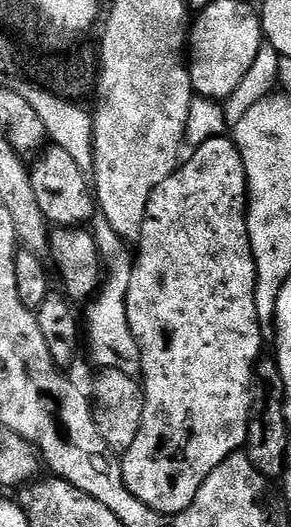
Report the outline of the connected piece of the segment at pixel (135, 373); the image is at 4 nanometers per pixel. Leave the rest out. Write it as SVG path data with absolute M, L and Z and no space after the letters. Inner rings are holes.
M98 218L92 224L91 232L97 239L107 274L95 298L88 304L89 316L86 319L84 316L83 319L83 327L87 332L87 351L89 347L89 355L98 363L98 368L107 371L119 369L127 373L127 377L140 380L141 351L137 347L135 337L131 333L131 325L127 321L127 289L131 285L133 259L125 252L126 244L115 233L115 229L111 229L111 225L105 218Z

